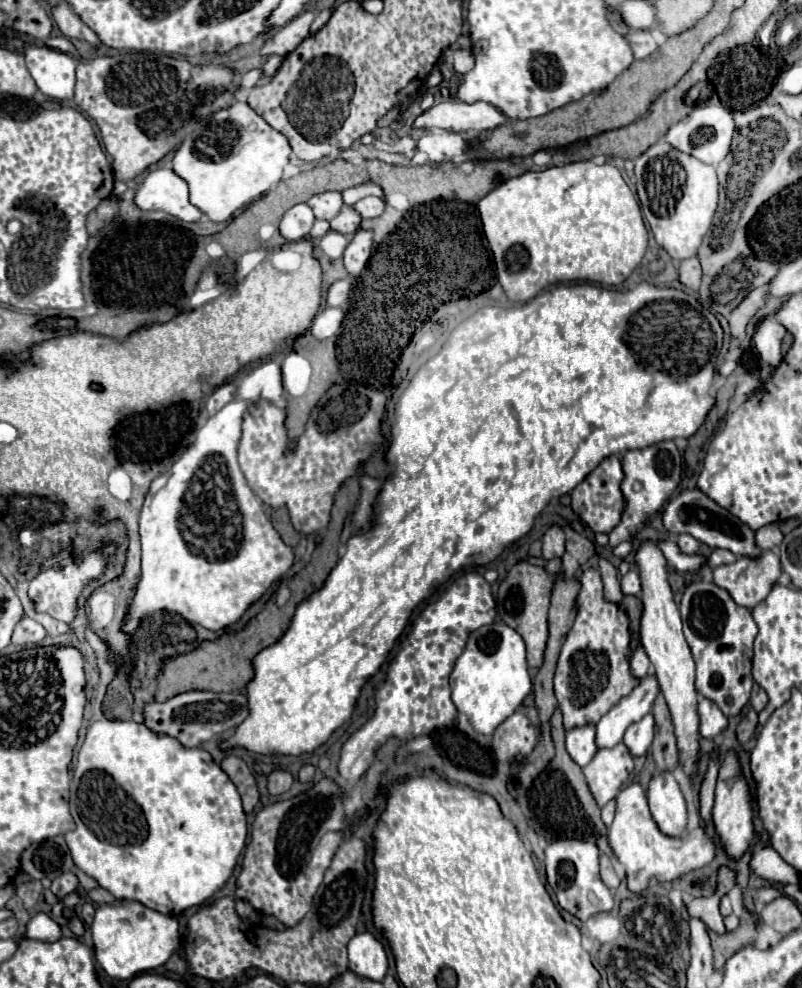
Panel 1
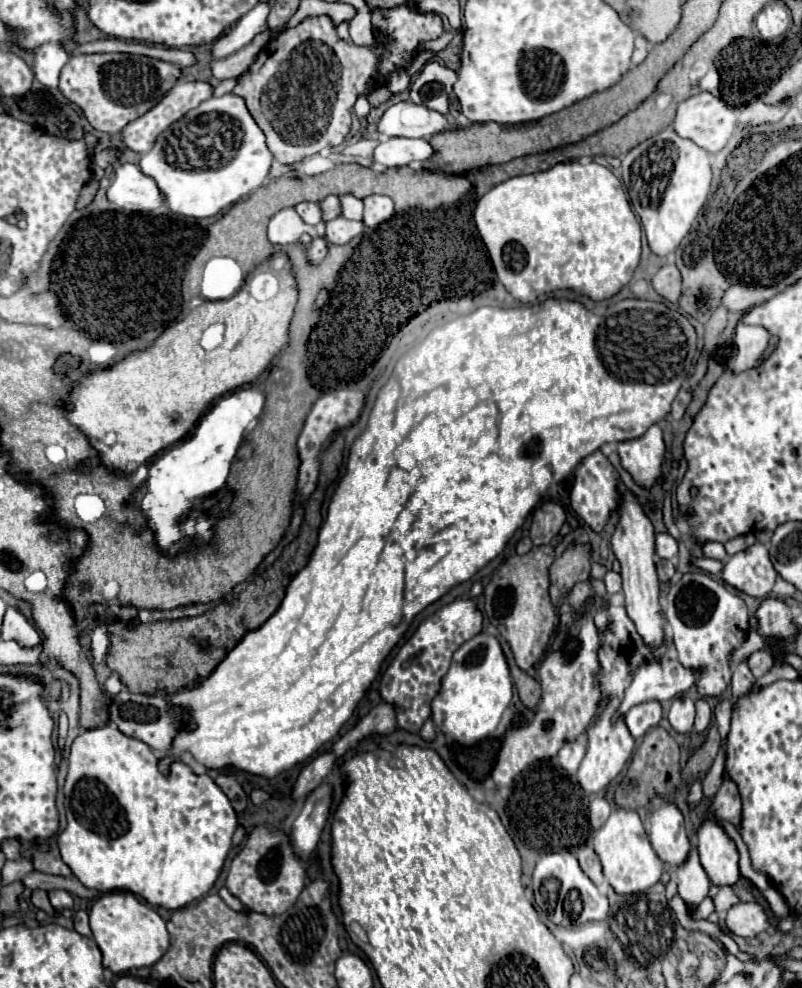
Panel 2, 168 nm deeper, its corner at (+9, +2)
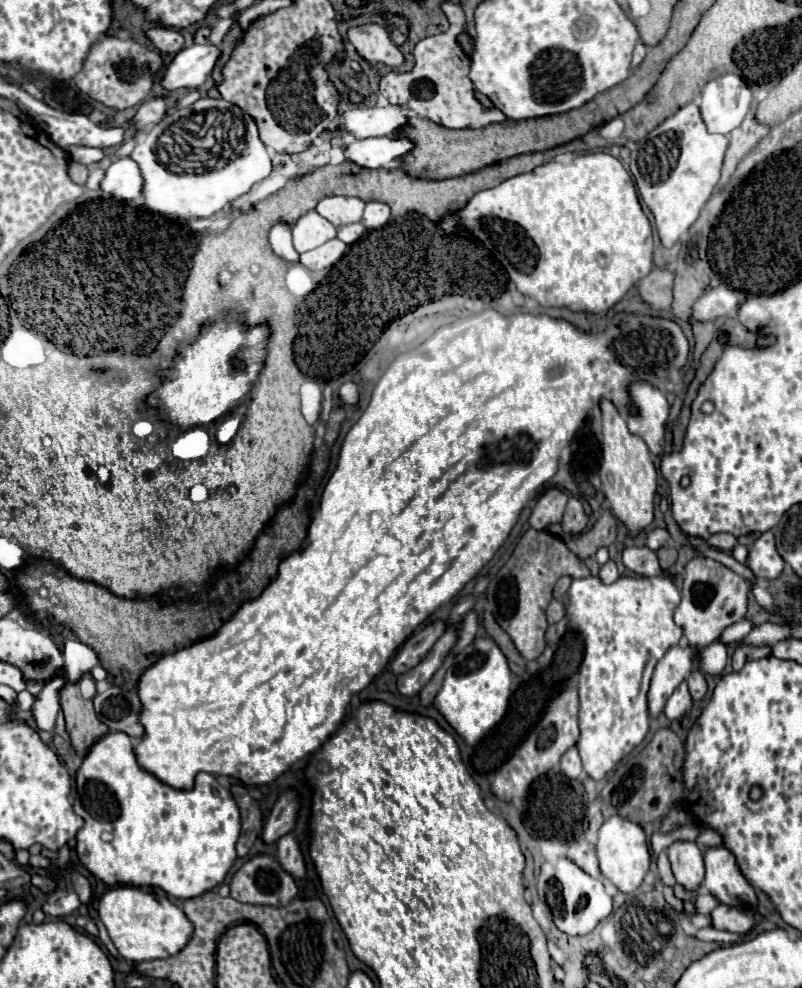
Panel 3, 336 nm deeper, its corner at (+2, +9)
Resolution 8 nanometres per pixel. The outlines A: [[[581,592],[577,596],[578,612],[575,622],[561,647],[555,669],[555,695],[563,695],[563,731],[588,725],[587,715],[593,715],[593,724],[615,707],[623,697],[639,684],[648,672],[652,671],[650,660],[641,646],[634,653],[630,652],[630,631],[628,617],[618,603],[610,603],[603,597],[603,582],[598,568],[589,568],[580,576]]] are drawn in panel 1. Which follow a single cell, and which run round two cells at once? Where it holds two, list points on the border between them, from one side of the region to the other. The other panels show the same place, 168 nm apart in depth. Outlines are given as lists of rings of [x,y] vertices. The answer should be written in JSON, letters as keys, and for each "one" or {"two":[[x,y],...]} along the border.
{"A":{"two":[[631,653],[628,662],[630,672],[638,680]]}}

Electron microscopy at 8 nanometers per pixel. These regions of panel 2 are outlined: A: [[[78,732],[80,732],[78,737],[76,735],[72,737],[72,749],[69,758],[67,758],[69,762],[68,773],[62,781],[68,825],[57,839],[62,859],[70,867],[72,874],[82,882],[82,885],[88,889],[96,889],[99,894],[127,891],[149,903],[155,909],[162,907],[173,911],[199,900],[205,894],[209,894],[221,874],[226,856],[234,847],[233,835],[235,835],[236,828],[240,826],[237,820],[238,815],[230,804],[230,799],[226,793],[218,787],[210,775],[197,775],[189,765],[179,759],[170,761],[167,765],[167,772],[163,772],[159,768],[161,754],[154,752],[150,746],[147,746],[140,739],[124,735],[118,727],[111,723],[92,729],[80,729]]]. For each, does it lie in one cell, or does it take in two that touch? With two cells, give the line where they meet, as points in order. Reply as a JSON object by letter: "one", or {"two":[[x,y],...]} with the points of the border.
{"A":"one"}

